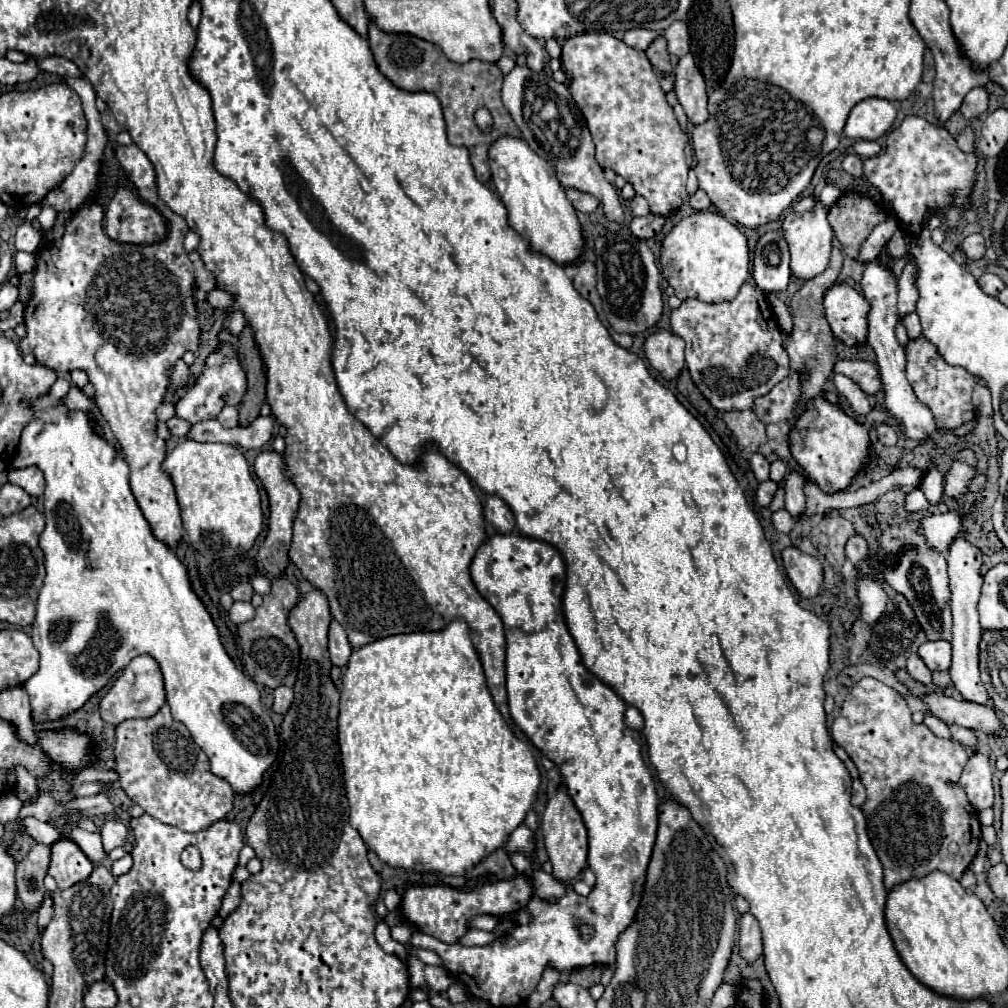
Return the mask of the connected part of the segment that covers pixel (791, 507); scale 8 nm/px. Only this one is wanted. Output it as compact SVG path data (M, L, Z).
M791 473L785 477L785 509L789 513L801 513L805 509L805 495L803 495L805 479L799 473Z

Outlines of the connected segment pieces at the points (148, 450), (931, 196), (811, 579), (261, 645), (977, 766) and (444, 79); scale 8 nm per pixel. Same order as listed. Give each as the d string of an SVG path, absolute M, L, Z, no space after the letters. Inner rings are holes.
M135 145L117 147L117 161L131 179L137 195L153 205L167 219L167 237L153 245L125 245L103 235L103 205L89 197L75 215L67 221L61 239L43 245L35 255L35 277L33 295L25 305L25 327L27 337L19 341L23 353L31 353L37 363L69 373L81 369L89 375L89 383L95 385L95 405L111 425L123 453L131 467L131 491L143 517L151 525L153 535L167 547L175 549L183 541L183 523L175 489L161 463L165 459L165 441L155 435L155 409L163 403L165 389L169 385L169 371L185 351L197 351L199 345L199 323L193 303L193 265L183 249L183 239L189 227L183 217L175 215L157 195L155 171L147 155Z
M907 117L887 135L887 149L879 155L881 157L865 159L865 177L881 191L893 213L899 219L903 217L903 225L915 233L921 229L923 217L915 213L917 205L925 205L927 211L939 211L947 207L949 225L957 225L959 209L967 205L967 197L975 181L977 159L973 153L963 153L943 127L931 125L921 117ZM953 193L957 193L957 199Z
M787 547L783 551L783 565L793 587L801 597L817 597L823 587L823 565L817 557L801 553L797 547Z
M283 577L271 579L271 591L263 595L263 605L257 609L257 615L253 621L239 625L239 645L243 649L243 665L249 673L249 677L265 687L279 687L287 685L293 687L297 679L297 667L299 667L299 645L295 641L293 631L287 625L287 615L291 607L297 603L299 591L297 587Z
M973 753L963 769L959 785L965 789L971 805L977 811L993 805L991 779L993 779L993 767L989 763L989 757L983 753Z
M375 21L369 23L369 43L371 51L375 55L379 71L399 89L405 91L429 91L435 93L443 117L447 123L447 139L451 145L461 145L469 149L471 155L471 165L475 169L475 175L481 183L487 183L491 179L489 175L489 145L499 139L501 135L521 135L517 129L515 121L511 119L511 113L505 109L499 97L503 73L497 65L493 63L483 63L483 61L469 61L465 65L457 65L449 61L439 49L433 49L429 43L421 41L419 37L413 35L401 35L401 33L387 33L377 27ZM477 109L489 109L493 115L493 129L491 131L481 131L473 119Z

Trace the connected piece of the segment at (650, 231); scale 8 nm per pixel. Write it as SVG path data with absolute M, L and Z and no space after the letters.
M649 213L647 217L633 217L629 229L631 229L631 233L633 233L635 237L639 237L639 239L649 239L649 237L653 237L655 233L661 231L663 223L665 223L663 217L653 217L653 215Z

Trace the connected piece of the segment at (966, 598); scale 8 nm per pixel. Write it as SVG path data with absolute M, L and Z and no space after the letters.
M955 539L953 545L949 547L947 553L947 563L949 563L949 585L951 585L951 611L953 611L953 663L951 663L951 679L955 689L963 695L965 701L973 703L989 703L987 689L983 681L979 679L979 641L981 641L981 625L979 625L979 615L977 615L977 601L979 601L979 591L981 591L981 551L973 545L969 545L965 539Z

